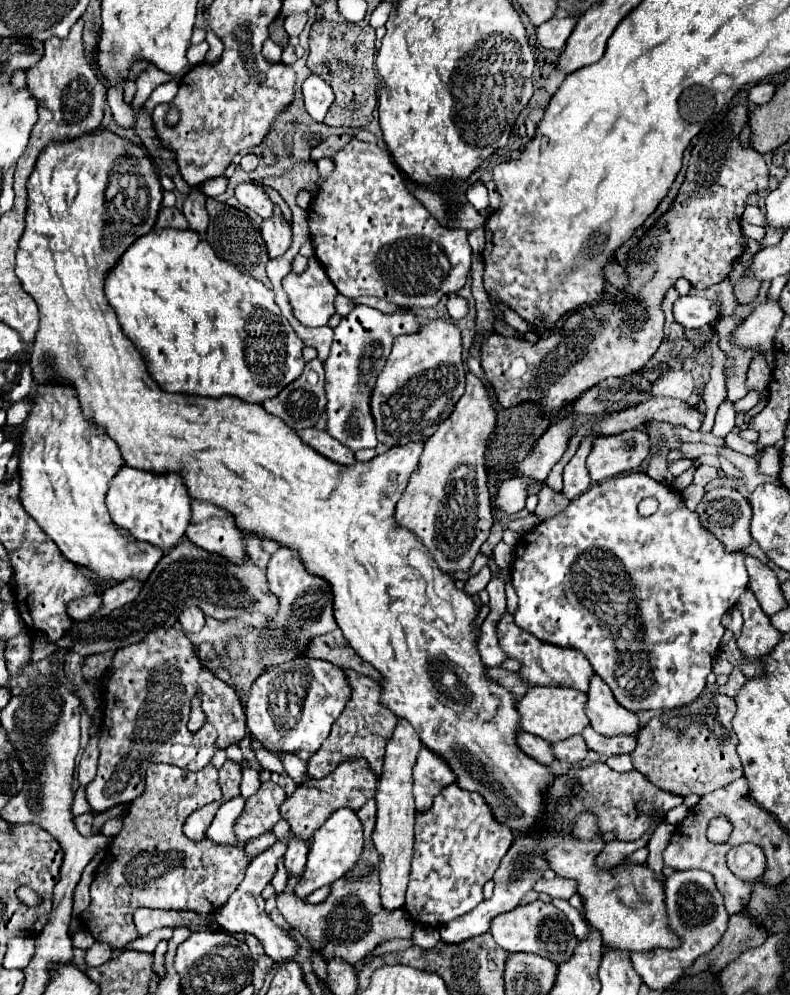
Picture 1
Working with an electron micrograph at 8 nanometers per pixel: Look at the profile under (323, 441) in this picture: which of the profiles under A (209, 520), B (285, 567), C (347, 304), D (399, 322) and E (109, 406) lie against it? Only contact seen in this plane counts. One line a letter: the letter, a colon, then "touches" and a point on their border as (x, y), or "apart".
A: apart
B: apart
C: apart
D: touches (339, 441)
E: touches (321, 453)

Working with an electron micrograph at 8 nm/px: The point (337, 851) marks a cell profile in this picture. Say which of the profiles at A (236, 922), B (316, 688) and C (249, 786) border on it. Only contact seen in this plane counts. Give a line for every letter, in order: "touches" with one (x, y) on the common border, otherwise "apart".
A: apart
B: apart
C: apart

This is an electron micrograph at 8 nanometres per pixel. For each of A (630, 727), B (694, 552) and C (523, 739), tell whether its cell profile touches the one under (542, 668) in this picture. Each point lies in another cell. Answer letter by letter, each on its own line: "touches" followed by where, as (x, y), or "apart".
A: touches (588, 682)
B: touches (554, 643)
C: apart

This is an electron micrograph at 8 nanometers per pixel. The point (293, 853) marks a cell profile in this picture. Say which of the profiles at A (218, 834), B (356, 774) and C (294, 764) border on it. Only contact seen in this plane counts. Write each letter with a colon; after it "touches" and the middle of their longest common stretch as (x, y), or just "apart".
A: apart
B: touches (300, 837)
C: apart

